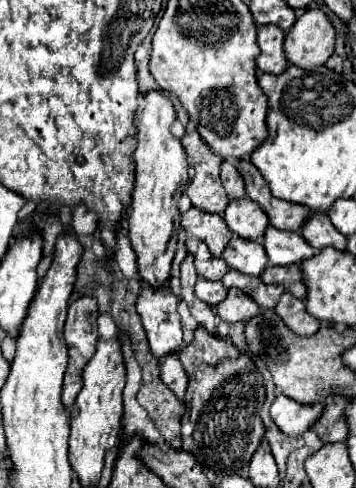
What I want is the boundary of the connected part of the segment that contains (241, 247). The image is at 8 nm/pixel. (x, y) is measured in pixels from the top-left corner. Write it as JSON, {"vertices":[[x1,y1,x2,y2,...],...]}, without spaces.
{"vertices":[[236,235,230,239,228,247,224,249,222,259,228,263,230,269,236,269,246,275,260,275,268,265,266,251,258,239,256,241,240,239]]}

